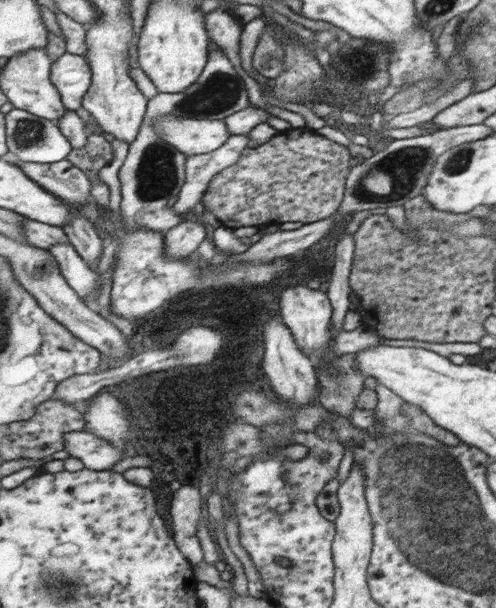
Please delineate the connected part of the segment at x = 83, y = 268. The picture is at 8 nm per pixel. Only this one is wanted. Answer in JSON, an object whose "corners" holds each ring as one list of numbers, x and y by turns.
{"corners":[[70,242,52,245,48,251,56,259,67,285,75,290,85,303,89,303,90,293,99,285,98,274,88,268,88,263,75,251]]}

